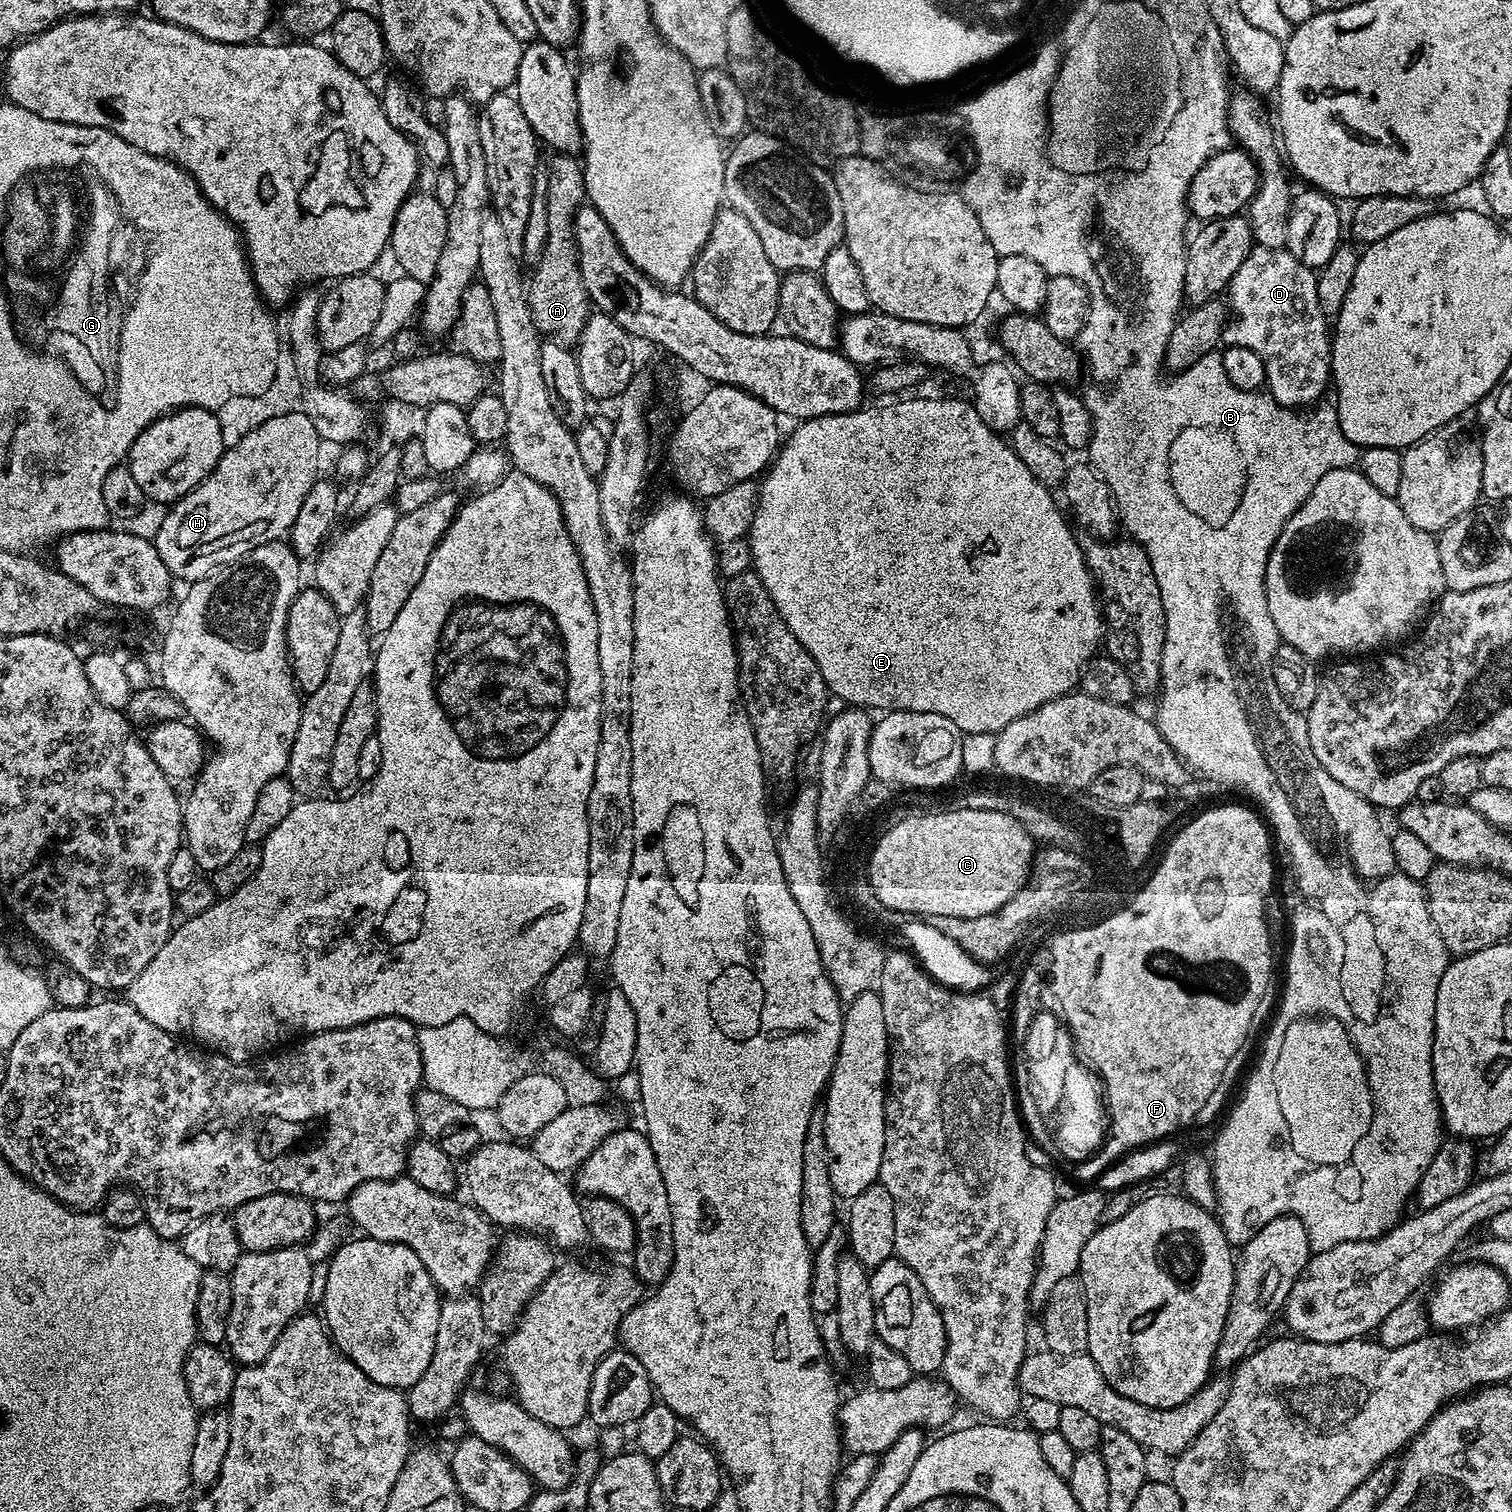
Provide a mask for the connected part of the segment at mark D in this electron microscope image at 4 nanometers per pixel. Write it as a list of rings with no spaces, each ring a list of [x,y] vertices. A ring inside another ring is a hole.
[[[1256,246],[1226,289],[1230,315],[1224,326],[1223,343],[1254,350],[1262,358],[1262,366],[1266,366],[1267,395],[1273,396],[1282,407],[1293,410],[1315,405],[1319,401],[1316,399],[1330,388],[1330,320],[1318,304],[1316,279],[1313,269],[1302,266],[1285,249]]]

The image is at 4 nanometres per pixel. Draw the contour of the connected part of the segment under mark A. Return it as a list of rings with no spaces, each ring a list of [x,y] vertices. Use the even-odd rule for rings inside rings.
[[[556,154],[547,161],[546,178],[546,246],[539,260],[535,261],[532,280],[527,281],[526,291],[532,321],[541,337],[551,338],[557,344],[572,346],[577,343],[590,315],[588,291],[582,282],[580,263],[576,254],[576,239],[572,218],[585,203],[584,169],[581,161],[572,154]]]

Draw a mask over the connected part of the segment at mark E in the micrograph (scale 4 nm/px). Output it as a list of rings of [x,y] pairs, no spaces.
[[[908,398],[885,403],[888,404],[885,408],[864,406],[855,412],[843,412],[837,416],[823,416],[822,418],[805,420],[797,423],[793,427],[796,429],[789,436],[787,433],[786,439],[781,443],[770,467],[763,473],[762,479],[759,481],[760,496],[756,499],[754,518],[746,537],[752,551],[751,571],[756,573],[762,586],[766,586],[766,594],[770,594],[778,614],[782,614],[782,622],[786,622],[786,626],[790,626],[790,634],[794,634],[794,638],[798,638],[798,642],[802,642],[802,646],[810,654],[810,658],[814,658],[829,693],[833,697],[844,700],[845,705],[865,710],[884,708],[880,710],[942,714],[942,718],[950,718],[950,722],[954,722],[954,726],[958,726],[958,730],[962,734],[986,734],[987,732],[995,734],[1001,732],[1010,722],[1014,722],[1014,718],[1022,718],[1026,714],[1038,710],[1038,706],[1056,700],[1059,696],[1067,696],[1079,685],[1088,661],[1097,655],[1104,639],[1106,625],[1102,615],[1102,604],[1098,599],[1098,589],[1092,575],[1088,572],[1077,533],[1072,533],[1073,525],[1070,523],[1069,517],[1067,515],[1064,517],[1060,513],[1060,508],[1056,505],[1055,498],[1052,497],[1055,495],[1045,484],[1038,482],[1038,478],[1034,478],[1034,474],[1030,474],[1030,470],[1026,470],[1022,458],[1018,458],[1011,443],[1001,433],[993,431],[990,426],[986,426],[984,421],[977,419],[971,401],[966,400],[961,404],[958,400],[904,399]]]

